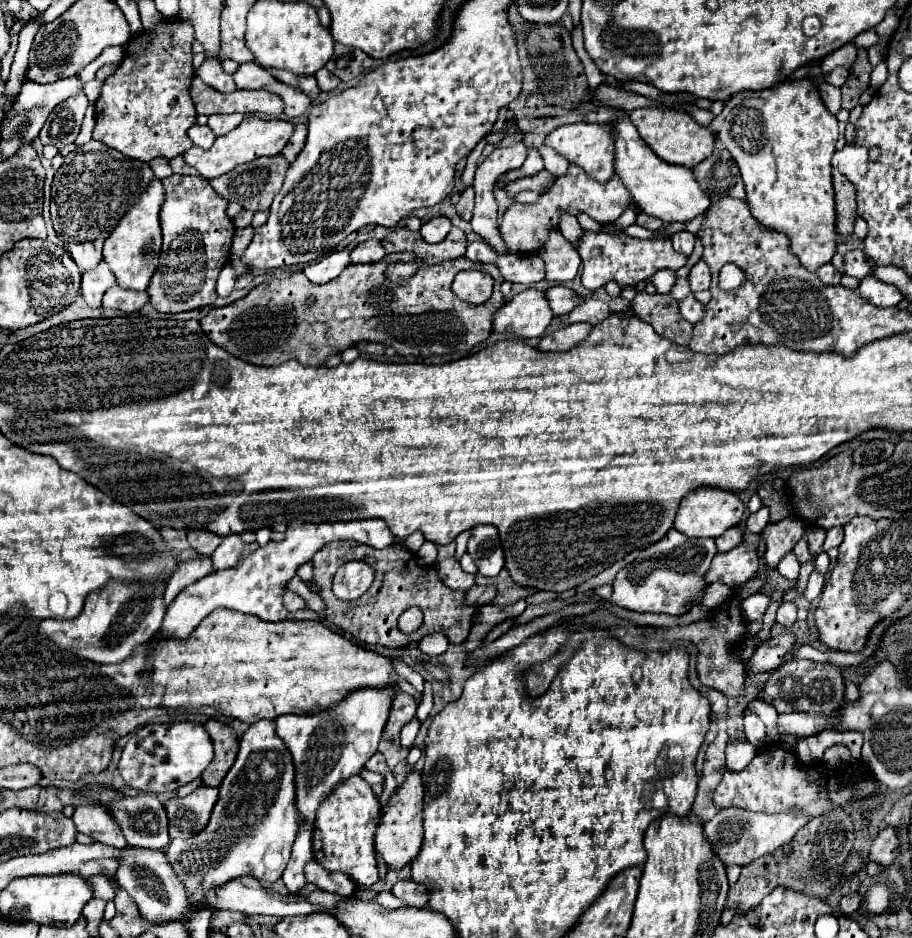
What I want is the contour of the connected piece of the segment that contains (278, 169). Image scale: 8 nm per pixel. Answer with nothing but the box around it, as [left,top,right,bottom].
[208,155,290,211]

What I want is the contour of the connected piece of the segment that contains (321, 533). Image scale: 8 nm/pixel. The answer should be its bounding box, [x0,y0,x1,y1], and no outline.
[160,519,394,639]

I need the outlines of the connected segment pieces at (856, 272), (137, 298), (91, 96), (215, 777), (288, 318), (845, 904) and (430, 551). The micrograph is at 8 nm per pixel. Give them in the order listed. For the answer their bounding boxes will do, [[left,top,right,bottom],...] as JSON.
[[844,251,872,279],[102,283,148,313],[84,79,102,103],[202,719,238,787],[200,253,504,367],[840,893,862,915],[416,541,436,565]]

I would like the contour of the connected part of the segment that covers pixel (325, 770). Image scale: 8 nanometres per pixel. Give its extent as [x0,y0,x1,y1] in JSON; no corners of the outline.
[276,687,394,895]

